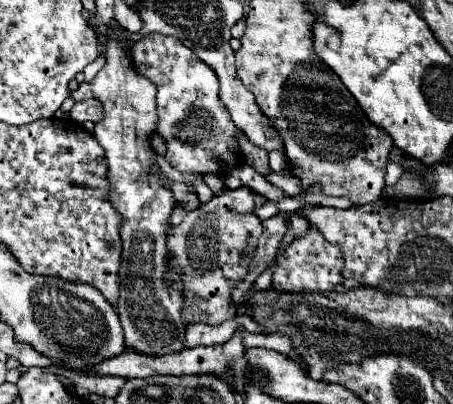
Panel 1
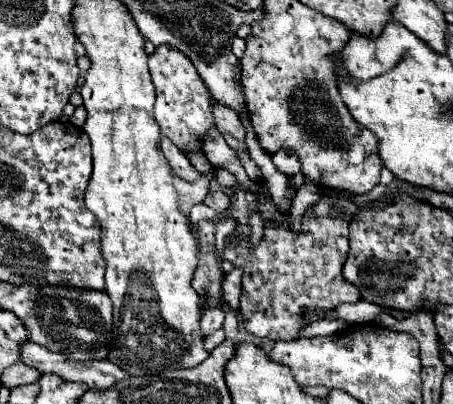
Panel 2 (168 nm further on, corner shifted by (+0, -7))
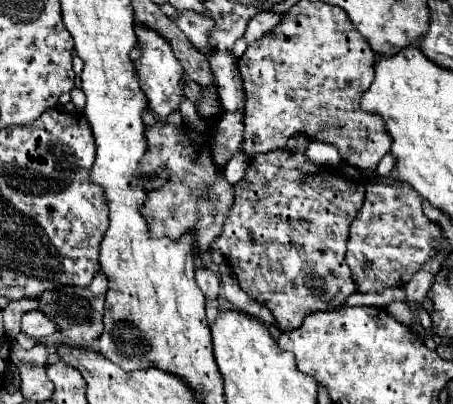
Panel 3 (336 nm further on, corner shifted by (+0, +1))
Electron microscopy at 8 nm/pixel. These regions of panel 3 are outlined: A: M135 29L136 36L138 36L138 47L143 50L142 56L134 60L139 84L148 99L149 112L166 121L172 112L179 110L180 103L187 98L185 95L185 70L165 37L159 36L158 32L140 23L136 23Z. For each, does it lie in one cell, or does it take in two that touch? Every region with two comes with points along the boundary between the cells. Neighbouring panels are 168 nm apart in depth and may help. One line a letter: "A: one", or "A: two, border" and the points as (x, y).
A: one

